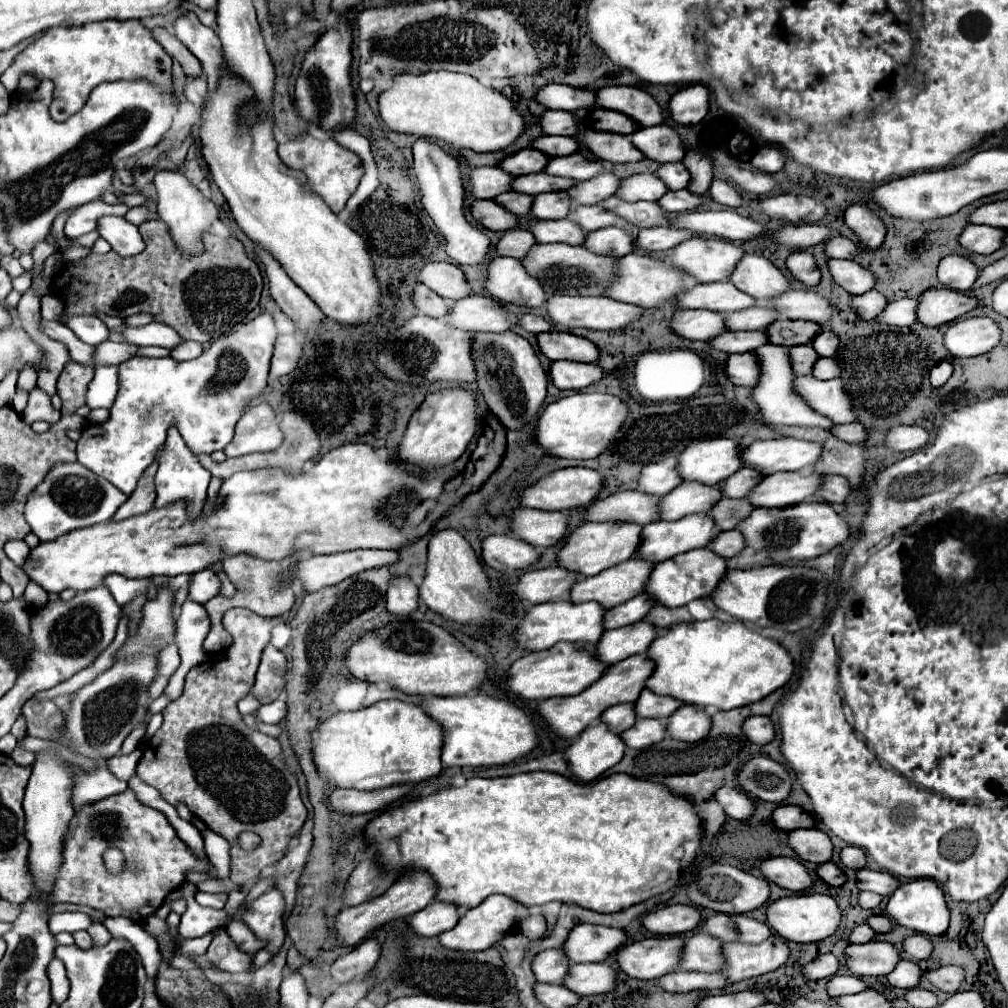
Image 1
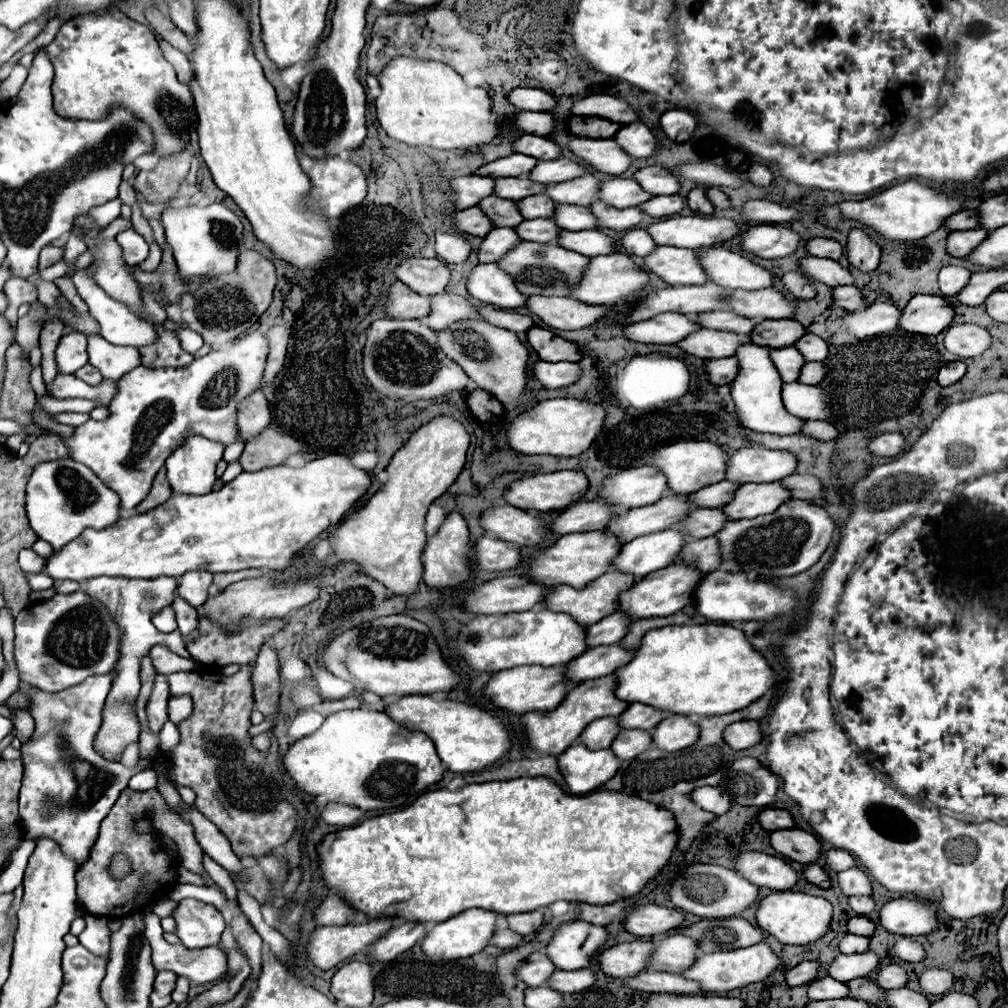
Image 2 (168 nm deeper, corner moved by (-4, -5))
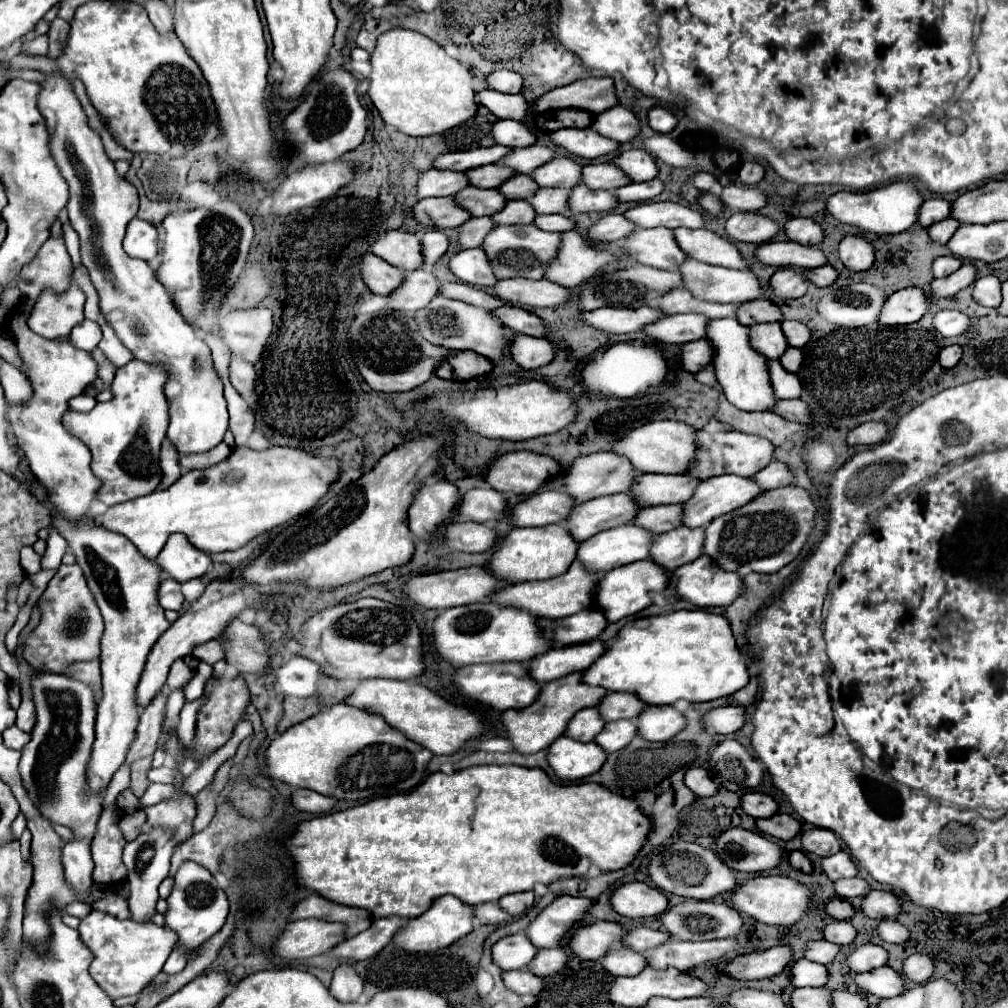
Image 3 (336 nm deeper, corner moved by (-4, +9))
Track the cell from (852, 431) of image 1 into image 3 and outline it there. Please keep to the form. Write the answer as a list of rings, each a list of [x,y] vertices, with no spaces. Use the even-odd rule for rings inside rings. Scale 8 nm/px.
[[[779,400],[779,404],[773,408],[773,412],[791,422],[799,422],[799,424],[811,424],[811,420],[813,420],[809,404],[803,400]]]

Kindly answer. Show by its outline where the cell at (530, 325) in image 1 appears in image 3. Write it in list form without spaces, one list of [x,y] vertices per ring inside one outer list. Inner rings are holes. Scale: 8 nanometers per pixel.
[[[463,282],[443,284],[443,294],[449,296],[449,298],[467,302],[467,304],[475,304],[475,306],[479,306],[479,308],[487,308],[487,310],[491,310],[491,312],[507,304],[505,300],[501,300],[501,298],[497,298],[497,296],[493,296],[493,294],[483,292],[481,288],[475,288],[475,286],[463,284]]]

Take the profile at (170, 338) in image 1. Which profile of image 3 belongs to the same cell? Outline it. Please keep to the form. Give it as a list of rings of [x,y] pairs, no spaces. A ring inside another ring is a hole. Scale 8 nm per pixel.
[[[63,224],[63,236],[65,236],[65,246],[69,250],[69,256],[73,260],[73,266],[77,268],[81,264],[81,252],[79,252],[79,238],[75,234],[75,230],[67,224]]]

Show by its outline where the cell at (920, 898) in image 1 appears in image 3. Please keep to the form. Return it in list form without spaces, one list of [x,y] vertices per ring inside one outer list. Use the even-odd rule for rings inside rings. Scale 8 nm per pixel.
[[[871,890],[865,898],[863,898],[863,906],[861,906],[863,914],[875,920],[887,920],[887,918],[895,918],[901,912],[901,900],[893,894],[893,892],[885,892],[885,890]]]

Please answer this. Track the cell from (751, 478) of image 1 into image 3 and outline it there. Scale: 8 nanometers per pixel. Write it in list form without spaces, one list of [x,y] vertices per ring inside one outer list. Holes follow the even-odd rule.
[[[641,474],[631,488],[631,494],[639,500],[641,506],[659,506],[659,504],[685,504],[701,480],[687,474]]]

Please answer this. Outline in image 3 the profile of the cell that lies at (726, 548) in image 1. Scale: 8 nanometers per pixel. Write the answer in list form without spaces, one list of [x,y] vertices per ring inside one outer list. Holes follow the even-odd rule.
[[[675,528],[667,534],[659,534],[651,546],[651,560],[673,572],[703,554],[705,530],[703,528]]]

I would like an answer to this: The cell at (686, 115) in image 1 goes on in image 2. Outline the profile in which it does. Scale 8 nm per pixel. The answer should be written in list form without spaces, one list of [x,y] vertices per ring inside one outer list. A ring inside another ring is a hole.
[[[667,110],[661,116],[661,128],[673,142],[687,142],[693,136],[695,126],[695,116],[687,110]]]

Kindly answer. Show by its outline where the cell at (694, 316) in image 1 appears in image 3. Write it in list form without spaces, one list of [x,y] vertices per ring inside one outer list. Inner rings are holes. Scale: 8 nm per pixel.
[[[605,306],[595,312],[583,312],[583,320],[593,328],[599,328],[609,334],[625,334],[625,332],[639,332],[645,326],[661,320],[665,314],[659,308],[643,306],[643,308],[613,308]]]

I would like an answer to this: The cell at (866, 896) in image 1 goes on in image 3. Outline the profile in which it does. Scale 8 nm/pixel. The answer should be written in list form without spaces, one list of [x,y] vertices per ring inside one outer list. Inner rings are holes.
[[[847,878],[847,880],[837,880],[835,882],[835,892],[841,898],[857,898],[857,896],[865,896],[869,892],[869,884],[863,878]]]

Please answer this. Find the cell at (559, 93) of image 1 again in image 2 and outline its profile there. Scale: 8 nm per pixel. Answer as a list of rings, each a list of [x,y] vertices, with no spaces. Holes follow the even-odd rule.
[[[513,88],[507,94],[507,100],[511,104],[541,104],[541,106],[515,106],[523,110],[533,110],[533,112],[549,112],[555,108],[555,98],[539,88]]]

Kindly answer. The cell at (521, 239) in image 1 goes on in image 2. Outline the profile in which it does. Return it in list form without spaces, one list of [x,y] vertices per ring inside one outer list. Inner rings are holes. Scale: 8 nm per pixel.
[[[493,228],[489,232],[477,250],[479,262],[497,262],[501,256],[505,256],[515,244],[519,242],[519,236],[513,228]]]

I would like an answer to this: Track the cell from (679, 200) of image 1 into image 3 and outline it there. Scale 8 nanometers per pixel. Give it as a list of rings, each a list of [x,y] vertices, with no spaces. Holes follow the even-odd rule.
[[[655,178],[649,182],[627,184],[619,190],[615,190],[615,194],[619,194],[621,202],[647,202],[647,200],[653,200],[655,196],[659,196],[663,190],[665,190],[665,184],[659,178]]]

